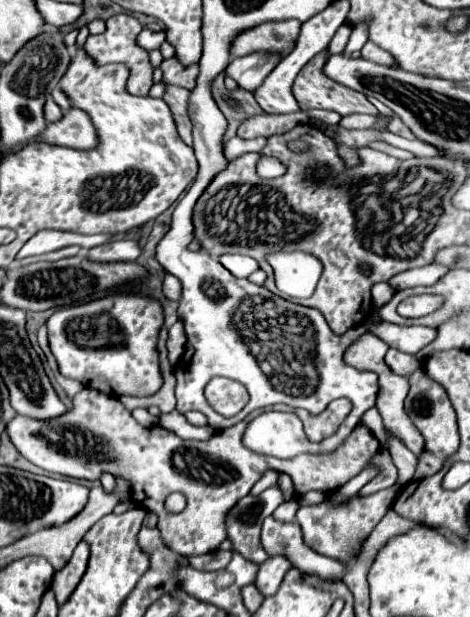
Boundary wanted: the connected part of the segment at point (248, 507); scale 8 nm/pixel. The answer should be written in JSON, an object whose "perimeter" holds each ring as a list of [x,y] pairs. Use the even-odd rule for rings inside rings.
{"perimeter":[[[271,487],[263,491],[259,497],[247,495],[243,497],[225,517],[227,527],[227,539],[233,545],[233,551],[241,553],[245,559],[251,559],[253,563],[263,563],[269,559],[269,555],[263,551],[259,541],[261,523],[273,507],[283,503],[283,493],[279,487]],[[263,497],[273,497],[273,501],[267,501]]]}

